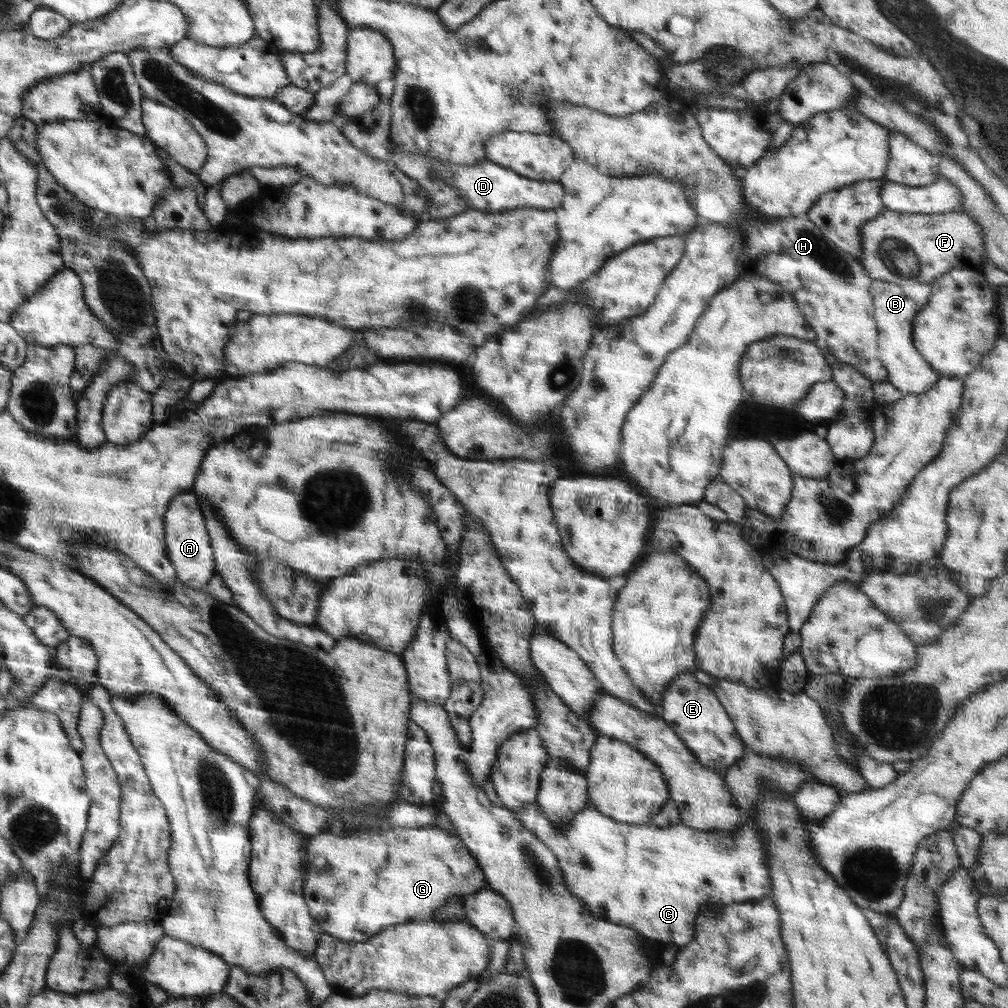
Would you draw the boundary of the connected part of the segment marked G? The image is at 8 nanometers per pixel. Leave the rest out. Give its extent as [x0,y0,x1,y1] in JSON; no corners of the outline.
[303,826,488,942]

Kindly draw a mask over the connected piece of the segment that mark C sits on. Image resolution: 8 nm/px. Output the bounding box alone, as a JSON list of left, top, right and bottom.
[512,802,771,947]

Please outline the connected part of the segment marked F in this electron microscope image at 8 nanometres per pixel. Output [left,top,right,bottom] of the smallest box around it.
[858,209,989,284]

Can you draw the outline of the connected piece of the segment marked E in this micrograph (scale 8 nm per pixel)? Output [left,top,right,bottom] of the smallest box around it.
[660,671,747,775]

